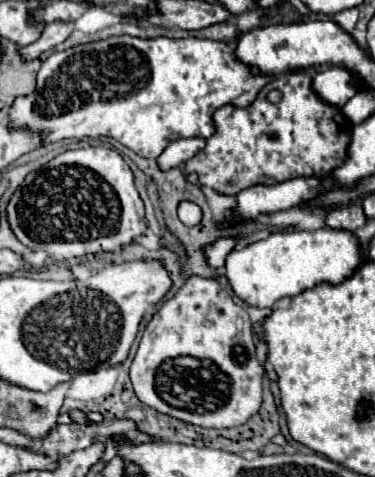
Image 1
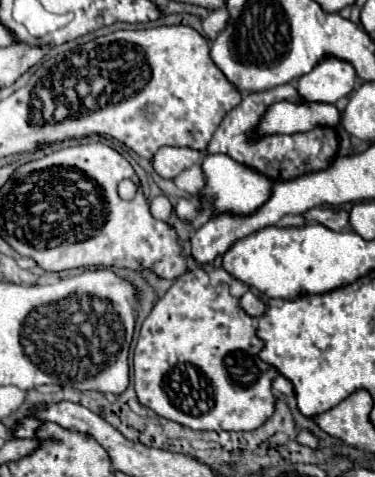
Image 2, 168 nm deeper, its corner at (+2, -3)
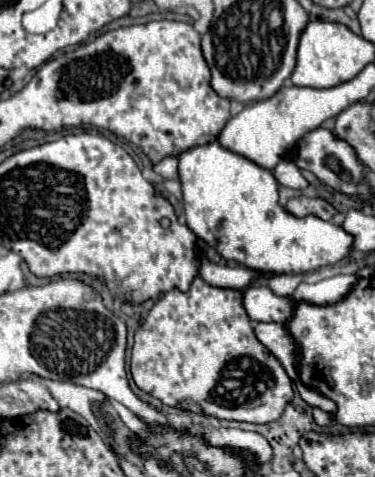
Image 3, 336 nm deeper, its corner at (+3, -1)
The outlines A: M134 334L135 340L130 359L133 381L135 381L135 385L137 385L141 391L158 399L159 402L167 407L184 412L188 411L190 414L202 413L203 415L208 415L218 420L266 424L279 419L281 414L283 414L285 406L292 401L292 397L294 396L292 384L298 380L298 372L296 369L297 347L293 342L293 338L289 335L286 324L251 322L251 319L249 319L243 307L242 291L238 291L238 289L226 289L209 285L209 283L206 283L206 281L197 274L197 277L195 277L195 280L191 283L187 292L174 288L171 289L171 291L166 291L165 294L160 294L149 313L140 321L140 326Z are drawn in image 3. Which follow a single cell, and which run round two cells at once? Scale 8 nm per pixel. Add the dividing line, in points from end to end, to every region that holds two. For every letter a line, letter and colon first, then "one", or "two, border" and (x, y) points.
A: two, border (254, 322), (254, 335), (282, 364), (284, 371), (293, 382)

